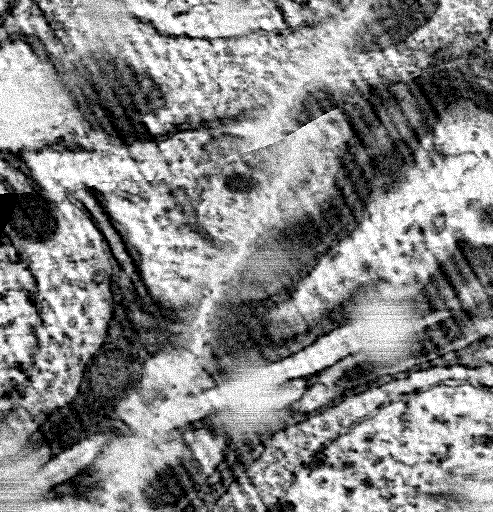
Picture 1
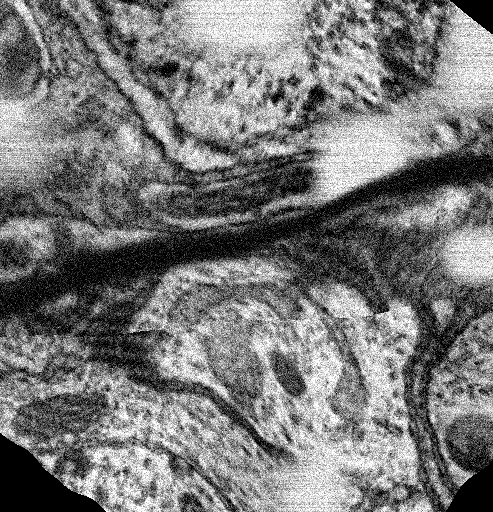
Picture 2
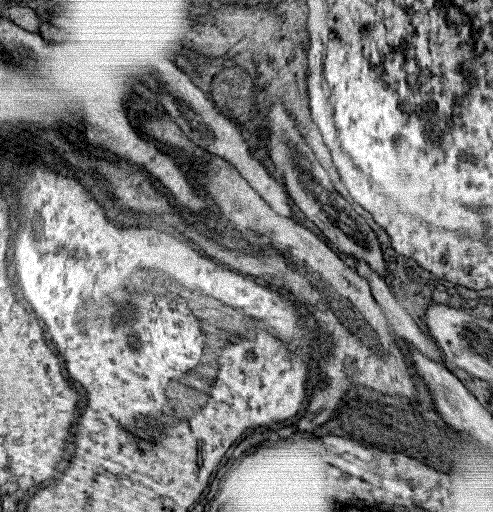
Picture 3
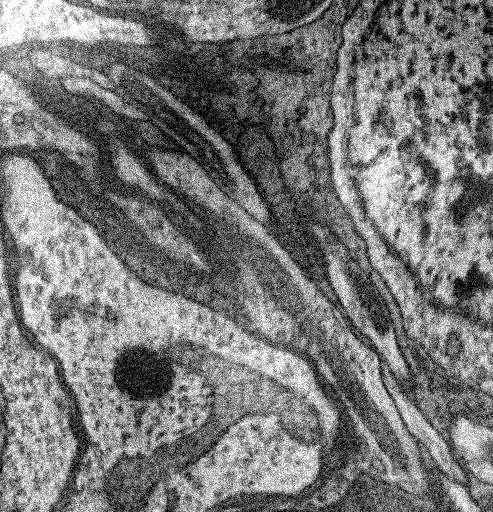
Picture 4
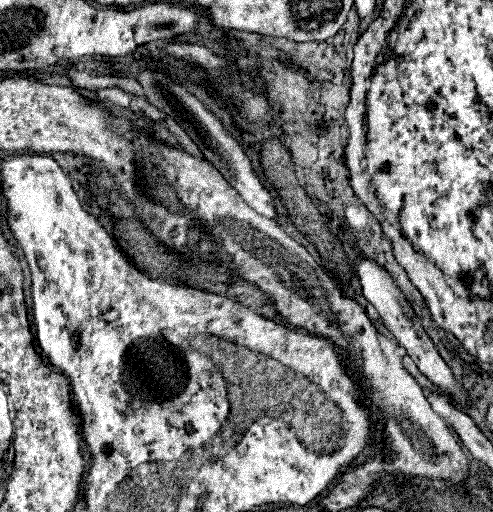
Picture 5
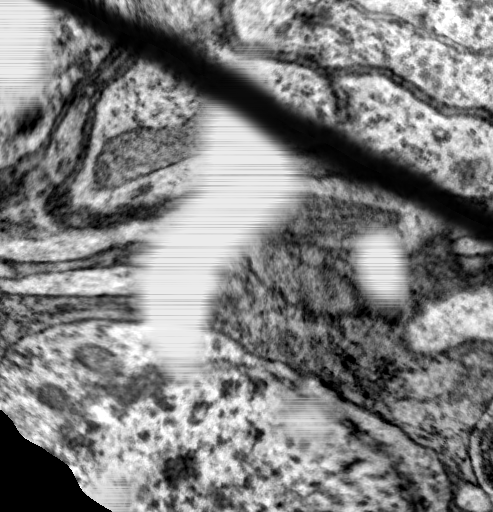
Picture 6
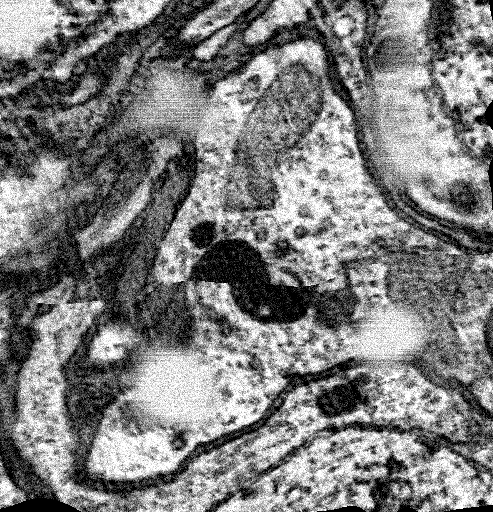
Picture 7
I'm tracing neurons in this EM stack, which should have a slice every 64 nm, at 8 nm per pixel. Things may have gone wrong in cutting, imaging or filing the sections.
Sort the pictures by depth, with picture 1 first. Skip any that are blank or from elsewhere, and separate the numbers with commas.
1, 2, 3, 4, 5, 6, 7

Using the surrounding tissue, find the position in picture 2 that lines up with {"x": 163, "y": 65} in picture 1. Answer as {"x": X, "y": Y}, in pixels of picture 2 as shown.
{"x": 254, "y": 502}

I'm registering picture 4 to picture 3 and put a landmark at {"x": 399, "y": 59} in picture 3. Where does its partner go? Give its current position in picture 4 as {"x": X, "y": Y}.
{"x": 431, "y": 137}

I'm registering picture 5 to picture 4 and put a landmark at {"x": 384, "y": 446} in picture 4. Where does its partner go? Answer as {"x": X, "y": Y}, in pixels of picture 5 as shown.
{"x": 401, "y": 432}

